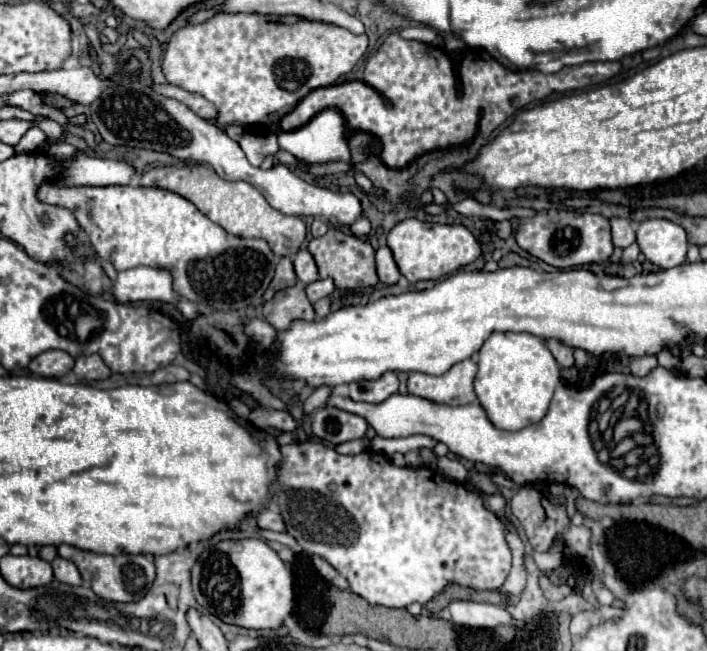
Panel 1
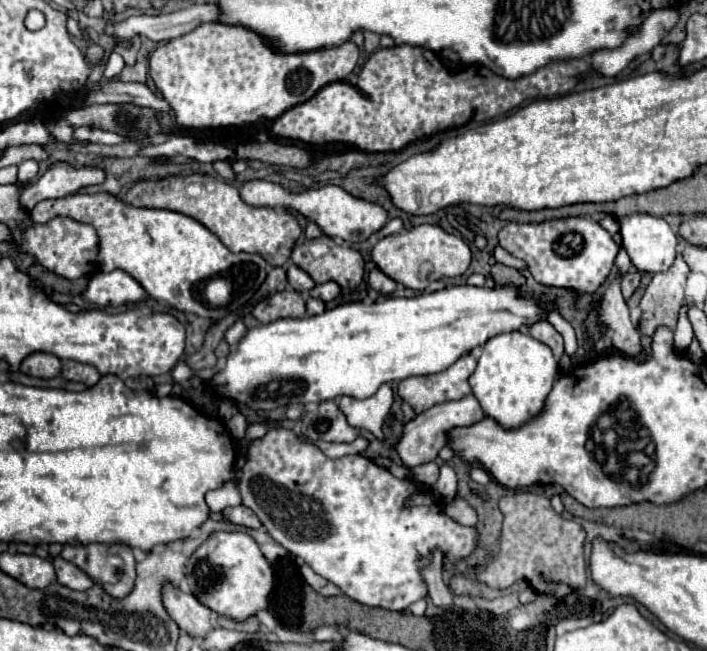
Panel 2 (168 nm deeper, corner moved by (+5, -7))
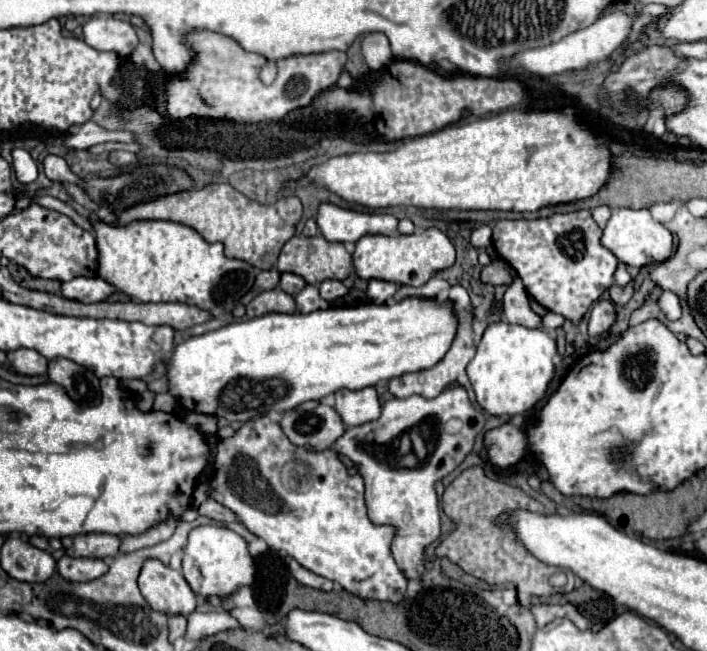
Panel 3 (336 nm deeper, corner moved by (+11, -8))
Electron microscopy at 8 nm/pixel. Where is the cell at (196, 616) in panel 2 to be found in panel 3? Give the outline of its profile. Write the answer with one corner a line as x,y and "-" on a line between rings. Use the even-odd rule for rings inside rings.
155,558
143,562
137,584
147,604
159,612
181,612
187,616
197,606
197,598
183,574
171,570

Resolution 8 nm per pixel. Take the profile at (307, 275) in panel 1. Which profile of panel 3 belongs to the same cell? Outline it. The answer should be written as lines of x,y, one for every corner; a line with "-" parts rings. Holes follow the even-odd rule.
283,272
281,274
281,282
279,282
279,288
285,290
287,294
291,296
297,296
297,292
301,292
301,288
305,288
305,280
297,274
291,274
291,272

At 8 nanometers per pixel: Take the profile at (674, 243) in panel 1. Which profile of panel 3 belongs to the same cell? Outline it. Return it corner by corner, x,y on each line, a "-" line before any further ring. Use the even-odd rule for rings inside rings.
631,208
611,210
611,218
609,218
607,226
603,228
601,244
607,250
611,250
619,258
619,262
623,262
627,266
635,266
635,268
663,262
673,254
671,232
663,224
653,220
649,210
631,210

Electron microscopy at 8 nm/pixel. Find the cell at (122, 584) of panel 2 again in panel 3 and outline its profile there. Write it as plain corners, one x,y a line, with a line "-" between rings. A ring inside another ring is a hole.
79,534
79,536
67,536
61,542
69,556
105,558
105,556
117,556
121,540
119,536
113,534

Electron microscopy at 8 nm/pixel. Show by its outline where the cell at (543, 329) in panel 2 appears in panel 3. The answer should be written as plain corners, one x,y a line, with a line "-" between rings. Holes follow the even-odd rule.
489,246
487,252
491,256
492,260
499,260
507,264
511,274
515,276
515,282
507,288
505,296
503,296
503,314
505,318
511,322
511,324
521,324
521,326
527,326
527,328
541,328
541,318
531,310
529,306
529,298
527,298
527,292
521,284
521,280
517,278
517,272
511,267
505,260
499,258
493,246

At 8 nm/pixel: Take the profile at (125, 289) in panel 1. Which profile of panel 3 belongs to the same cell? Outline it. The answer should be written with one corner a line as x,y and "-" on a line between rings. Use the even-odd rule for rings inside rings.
73,278
61,284
61,296
79,302
103,302
115,288
101,278

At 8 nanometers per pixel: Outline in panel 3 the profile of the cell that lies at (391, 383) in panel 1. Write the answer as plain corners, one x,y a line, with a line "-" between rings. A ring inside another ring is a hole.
361,388
361,390
337,390
335,392
335,410
343,418
345,426
359,426
369,420
377,420
381,414
381,404
377,398
375,388

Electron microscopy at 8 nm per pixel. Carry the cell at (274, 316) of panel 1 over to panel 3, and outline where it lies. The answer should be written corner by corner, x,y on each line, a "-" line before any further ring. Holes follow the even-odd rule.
273,288
267,292
261,292
259,296
255,296
249,304
247,304
247,316
263,316
265,312
295,312
295,300
293,296
289,296
287,292
283,292
281,288

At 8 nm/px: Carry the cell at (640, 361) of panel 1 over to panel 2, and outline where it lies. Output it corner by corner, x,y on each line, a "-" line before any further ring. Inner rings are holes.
615,273
615,279
609,283
603,303
601,303
601,321
613,331
613,347
625,357
641,355
643,347
639,341
639,331
631,323
629,307
621,295
621,273

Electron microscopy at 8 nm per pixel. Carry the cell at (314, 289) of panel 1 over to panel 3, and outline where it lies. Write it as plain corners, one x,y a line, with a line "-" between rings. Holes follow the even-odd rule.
325,280
321,286
319,286
319,292
321,292
321,296
325,298
325,300
335,300
335,298
341,298
341,296
345,296
347,292
349,292
349,288
343,284
343,282
339,282
339,280

